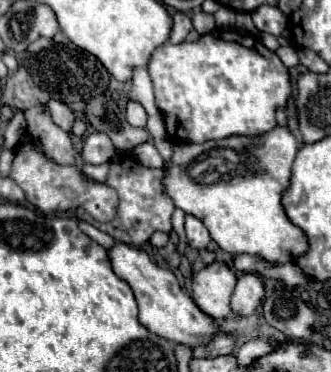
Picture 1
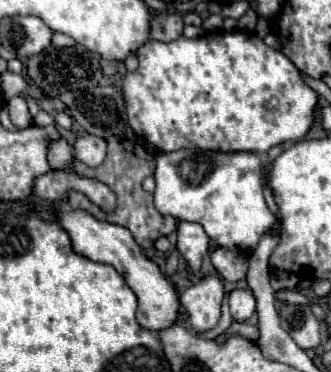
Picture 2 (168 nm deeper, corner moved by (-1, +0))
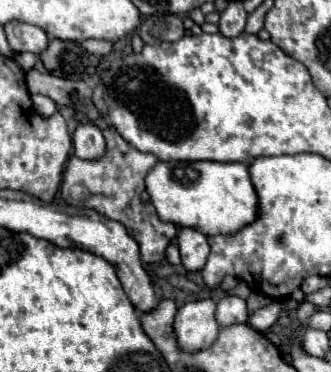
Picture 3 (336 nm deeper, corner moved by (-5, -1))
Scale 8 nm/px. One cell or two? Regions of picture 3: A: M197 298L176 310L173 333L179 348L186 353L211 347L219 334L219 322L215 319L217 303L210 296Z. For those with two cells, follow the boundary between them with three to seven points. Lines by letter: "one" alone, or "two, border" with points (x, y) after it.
A: one

